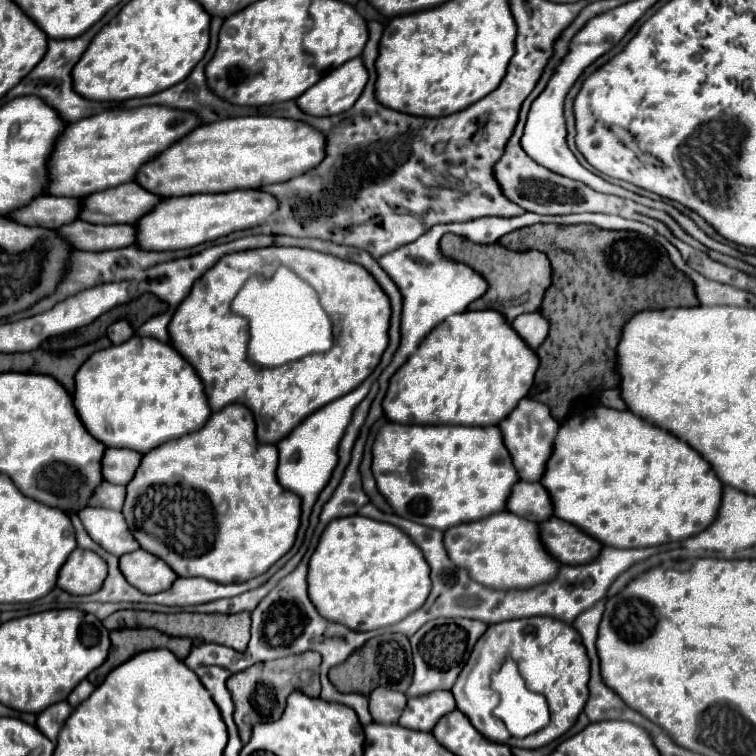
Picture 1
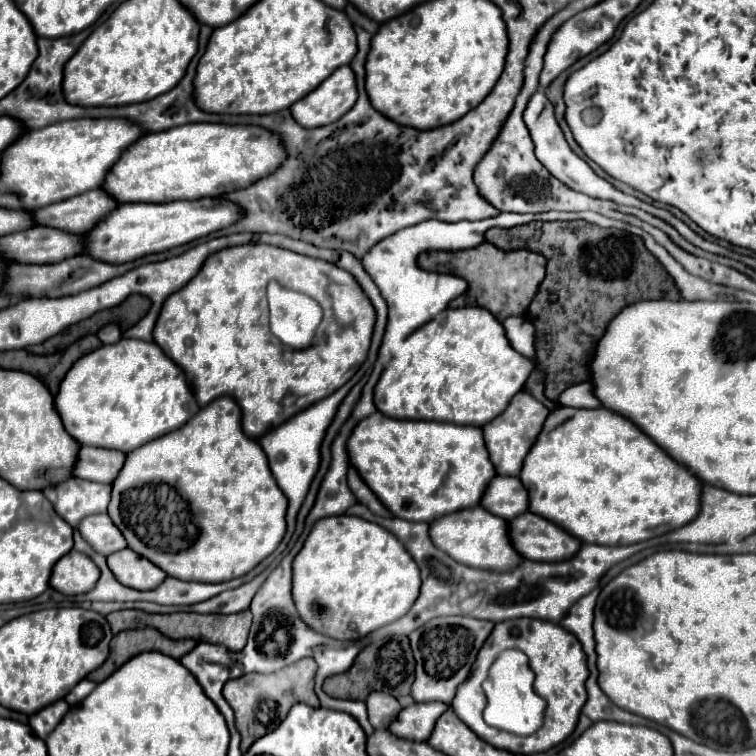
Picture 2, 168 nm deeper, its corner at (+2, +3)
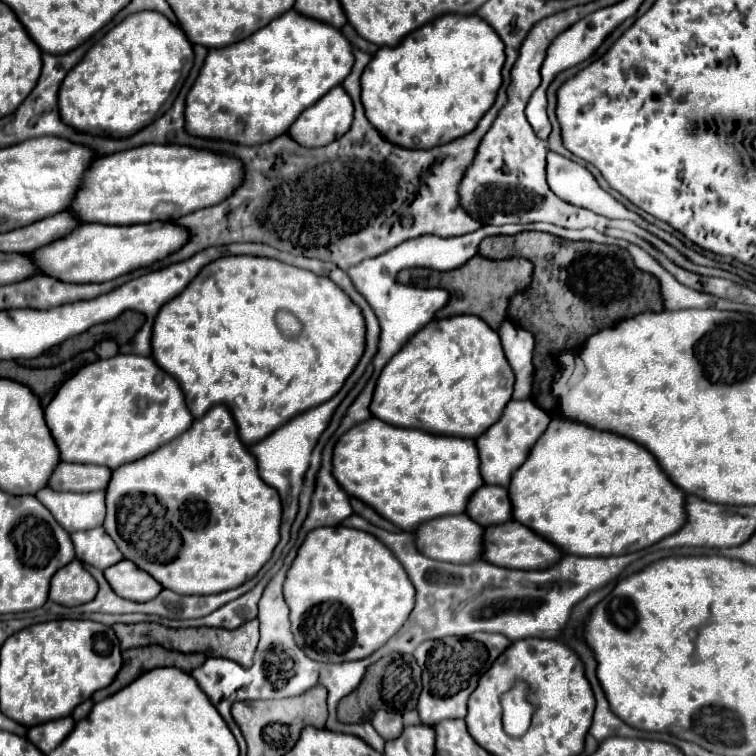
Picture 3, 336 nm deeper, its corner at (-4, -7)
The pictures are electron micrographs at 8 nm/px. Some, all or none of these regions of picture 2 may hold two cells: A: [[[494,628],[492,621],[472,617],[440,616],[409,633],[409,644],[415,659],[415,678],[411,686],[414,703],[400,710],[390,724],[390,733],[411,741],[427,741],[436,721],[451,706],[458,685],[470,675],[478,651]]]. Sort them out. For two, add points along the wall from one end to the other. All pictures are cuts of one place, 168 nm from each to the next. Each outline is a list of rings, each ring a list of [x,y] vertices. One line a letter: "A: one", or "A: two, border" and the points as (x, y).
A: two, border (415, 702), (439, 700), (446, 703), (449, 707)

